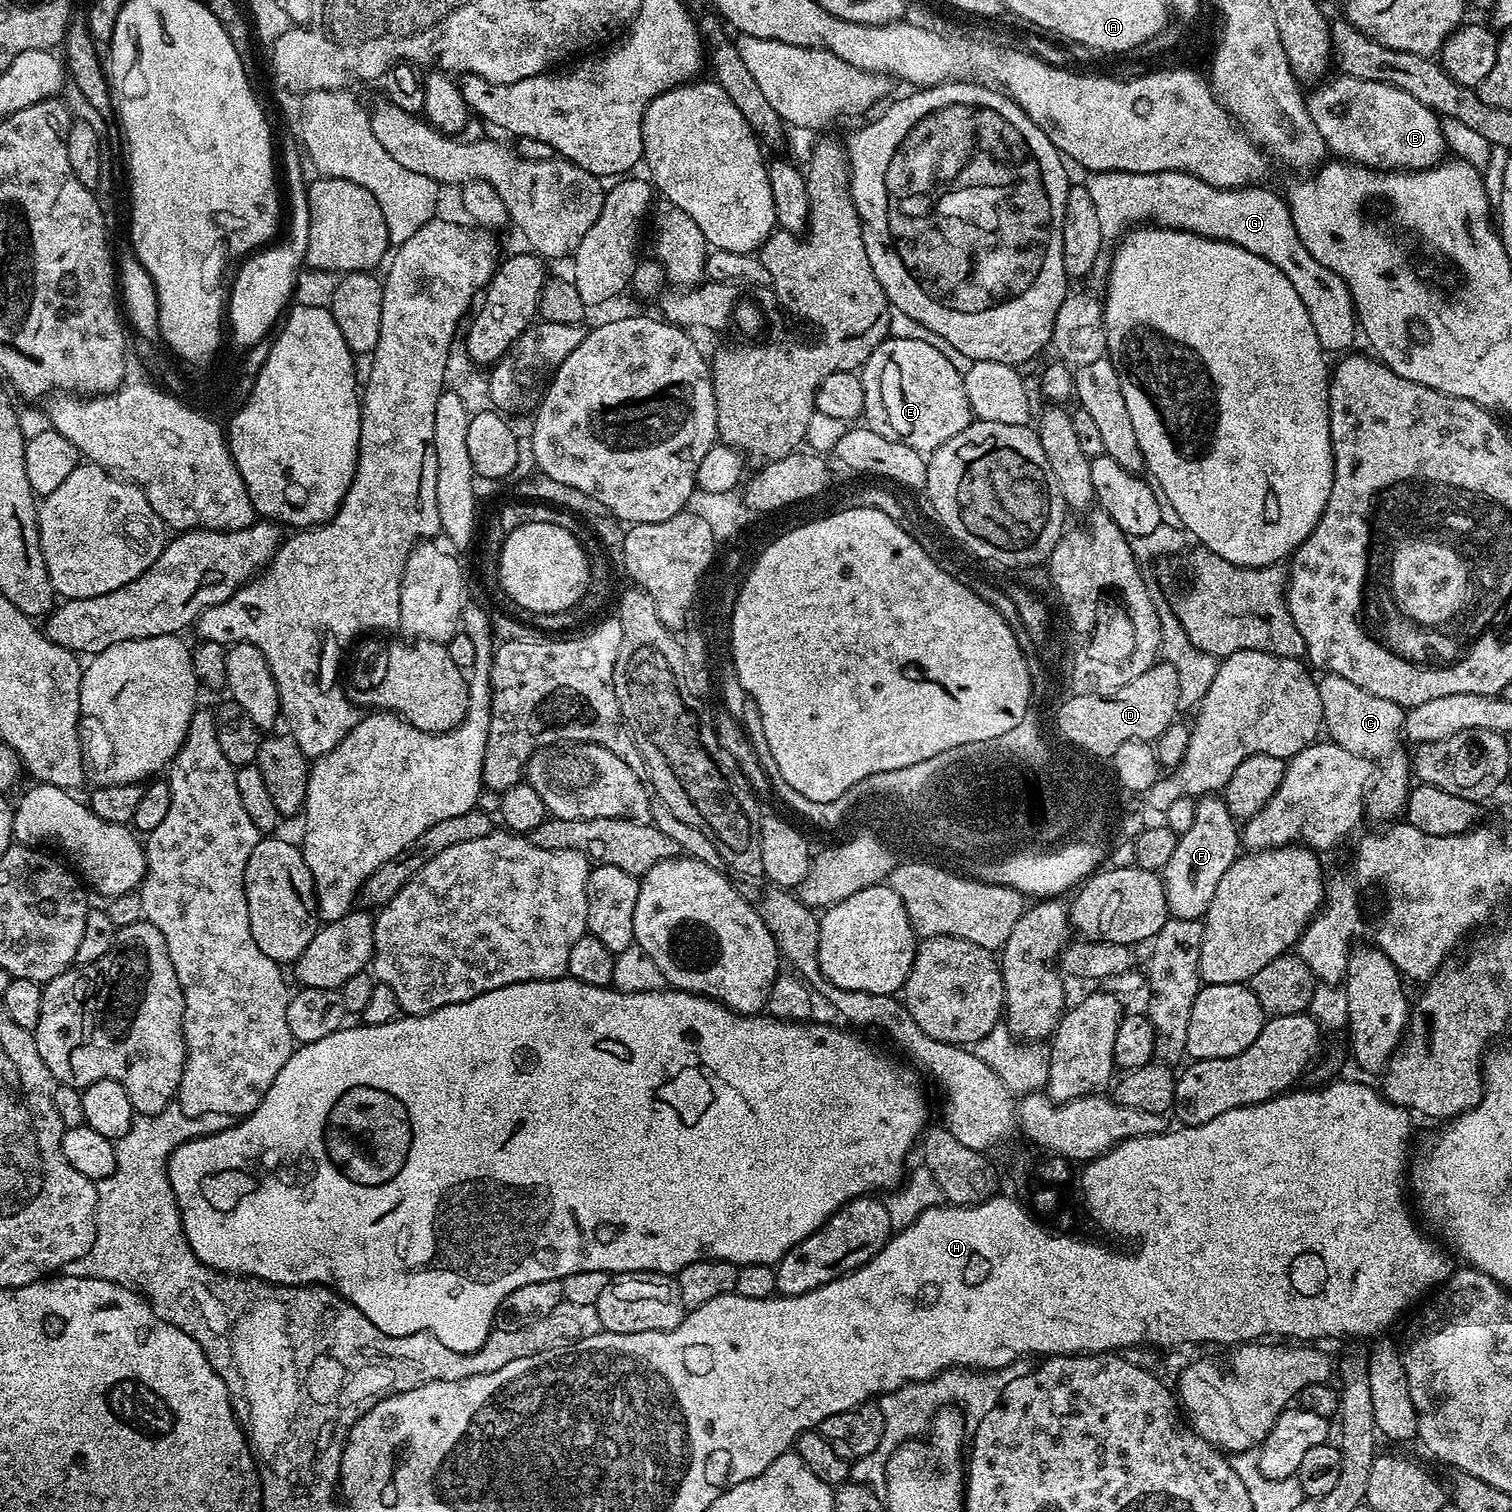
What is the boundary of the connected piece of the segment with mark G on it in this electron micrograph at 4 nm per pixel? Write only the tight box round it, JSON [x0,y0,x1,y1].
[1086,172,1358,353]

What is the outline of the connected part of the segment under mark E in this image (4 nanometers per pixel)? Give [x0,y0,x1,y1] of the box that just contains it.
[859,337,974,454]

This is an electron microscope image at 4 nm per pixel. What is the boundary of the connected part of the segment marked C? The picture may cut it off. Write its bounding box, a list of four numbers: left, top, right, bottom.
[1318,674,1410,821]

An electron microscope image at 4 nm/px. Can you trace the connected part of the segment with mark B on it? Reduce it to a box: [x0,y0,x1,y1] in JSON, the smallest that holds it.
[1306,74,1445,172]

